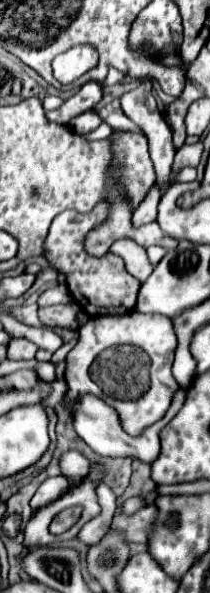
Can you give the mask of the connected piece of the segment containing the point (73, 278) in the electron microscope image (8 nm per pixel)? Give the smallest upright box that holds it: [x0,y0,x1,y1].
[45,202,139,315]

